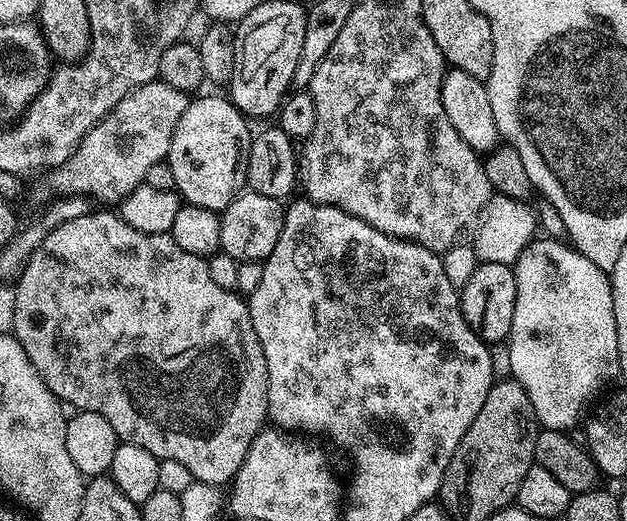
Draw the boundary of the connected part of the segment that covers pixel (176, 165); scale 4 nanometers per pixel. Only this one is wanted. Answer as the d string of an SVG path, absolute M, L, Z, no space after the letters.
M210 94L207 98L197 98L190 101L184 116L180 116L172 132L172 144L168 148L165 161L170 163L172 172L176 175L174 190L189 205L221 212L226 209L233 198L243 193L247 185L246 173L248 172L248 152L252 130L246 127L247 119L235 108L229 97L217 98L216 95Z

